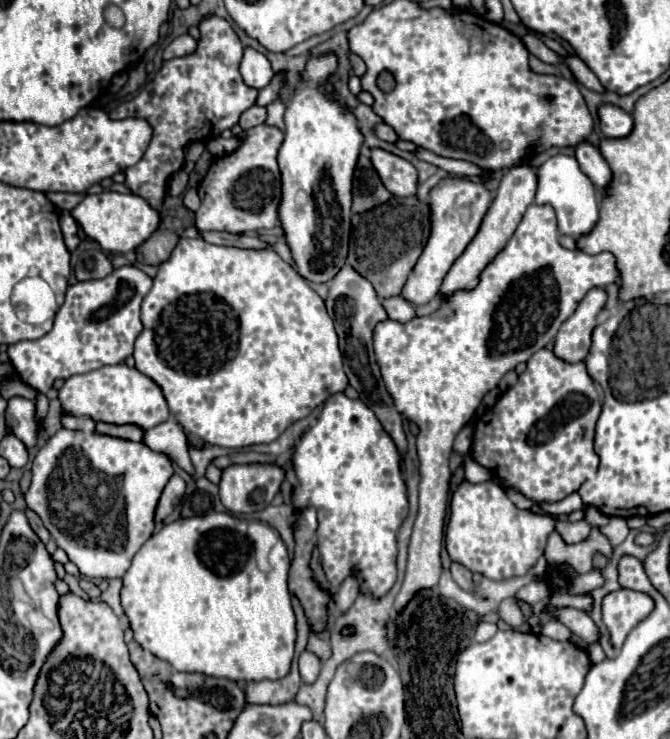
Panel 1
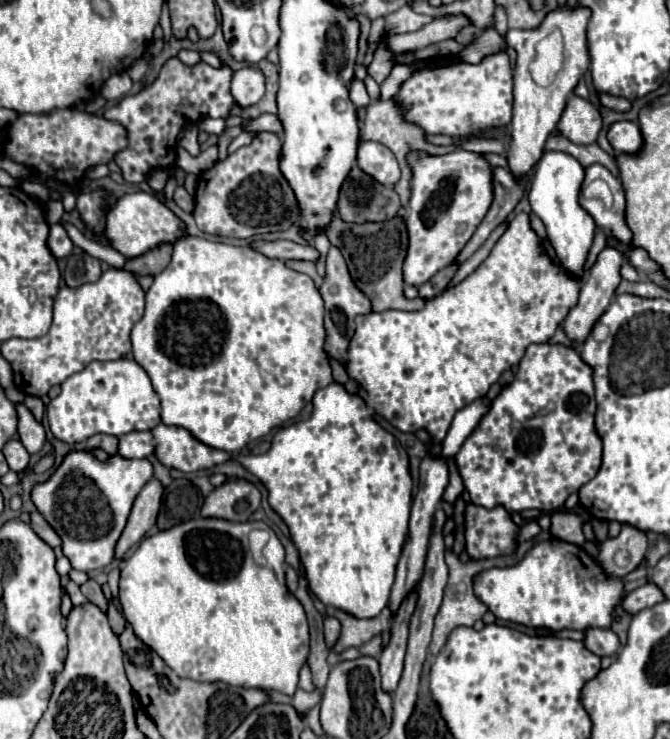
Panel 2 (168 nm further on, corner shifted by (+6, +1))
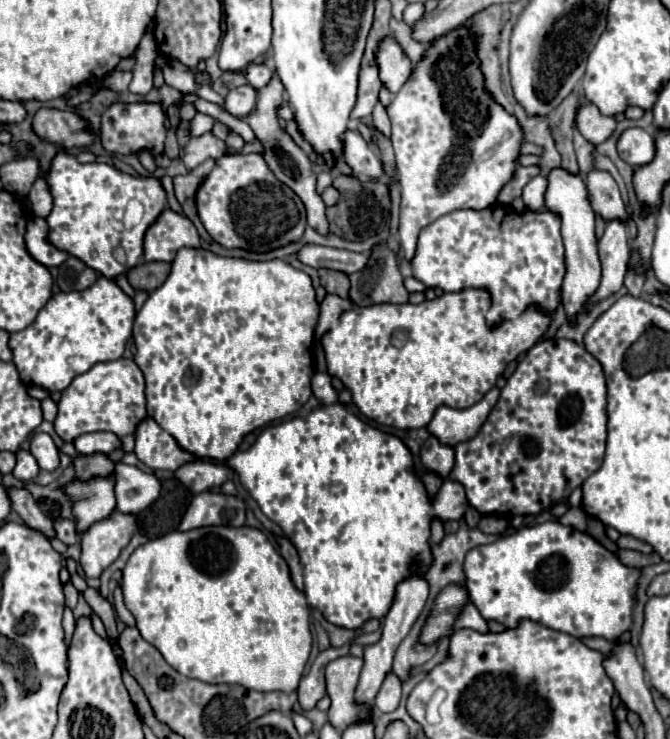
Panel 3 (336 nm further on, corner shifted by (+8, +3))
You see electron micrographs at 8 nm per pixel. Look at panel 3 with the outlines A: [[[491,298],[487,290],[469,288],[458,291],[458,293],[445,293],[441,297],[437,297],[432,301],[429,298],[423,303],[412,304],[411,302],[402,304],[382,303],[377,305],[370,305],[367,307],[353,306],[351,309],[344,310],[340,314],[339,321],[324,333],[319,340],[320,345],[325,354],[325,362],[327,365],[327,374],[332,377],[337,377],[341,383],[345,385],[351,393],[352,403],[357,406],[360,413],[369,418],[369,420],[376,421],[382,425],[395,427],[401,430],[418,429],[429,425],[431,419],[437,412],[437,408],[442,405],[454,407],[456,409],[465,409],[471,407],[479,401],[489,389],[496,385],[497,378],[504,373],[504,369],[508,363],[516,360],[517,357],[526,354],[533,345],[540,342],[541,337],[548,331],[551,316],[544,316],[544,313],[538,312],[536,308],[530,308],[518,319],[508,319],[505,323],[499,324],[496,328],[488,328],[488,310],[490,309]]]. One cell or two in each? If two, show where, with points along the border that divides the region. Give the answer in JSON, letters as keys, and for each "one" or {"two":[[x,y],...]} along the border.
{"A":"one"}

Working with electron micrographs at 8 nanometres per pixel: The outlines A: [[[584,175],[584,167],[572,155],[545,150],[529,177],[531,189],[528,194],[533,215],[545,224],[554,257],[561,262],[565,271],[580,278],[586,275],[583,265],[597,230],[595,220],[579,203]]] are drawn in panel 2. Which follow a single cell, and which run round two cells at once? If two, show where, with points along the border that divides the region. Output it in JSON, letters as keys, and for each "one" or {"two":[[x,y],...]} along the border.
{"A":"one"}

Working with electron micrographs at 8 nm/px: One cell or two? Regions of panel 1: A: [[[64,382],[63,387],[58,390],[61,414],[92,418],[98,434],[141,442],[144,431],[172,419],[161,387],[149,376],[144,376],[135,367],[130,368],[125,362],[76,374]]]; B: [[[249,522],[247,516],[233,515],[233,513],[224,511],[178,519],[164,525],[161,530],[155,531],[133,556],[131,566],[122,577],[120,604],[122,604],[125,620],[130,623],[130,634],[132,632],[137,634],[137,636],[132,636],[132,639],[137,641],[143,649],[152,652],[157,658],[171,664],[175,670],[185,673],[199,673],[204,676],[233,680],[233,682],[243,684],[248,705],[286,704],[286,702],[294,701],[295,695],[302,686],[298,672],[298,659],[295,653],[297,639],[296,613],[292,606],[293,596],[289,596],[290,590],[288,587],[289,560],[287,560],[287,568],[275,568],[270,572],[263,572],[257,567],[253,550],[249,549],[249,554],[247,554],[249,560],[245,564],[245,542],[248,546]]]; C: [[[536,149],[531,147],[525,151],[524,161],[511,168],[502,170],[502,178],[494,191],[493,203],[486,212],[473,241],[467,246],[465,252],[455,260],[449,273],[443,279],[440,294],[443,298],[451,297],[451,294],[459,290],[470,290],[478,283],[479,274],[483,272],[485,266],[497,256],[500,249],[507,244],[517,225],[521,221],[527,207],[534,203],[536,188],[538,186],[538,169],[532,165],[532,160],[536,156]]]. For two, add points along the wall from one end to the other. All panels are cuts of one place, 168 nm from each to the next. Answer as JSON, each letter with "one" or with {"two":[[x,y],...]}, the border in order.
{"A":{"two":[[96,423],[103,421],[106,423],[133,424],[143,431]]},"B":{"two":[[295,656],[286,675],[278,679],[261,679],[243,684]]},"C":"one"}

